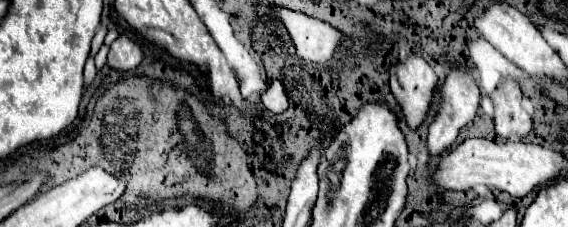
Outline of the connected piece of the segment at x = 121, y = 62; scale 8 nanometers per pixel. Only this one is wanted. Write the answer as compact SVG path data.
M123 35L111 43L107 65L119 73L129 73L141 63L141 59L143 59L141 45Z

